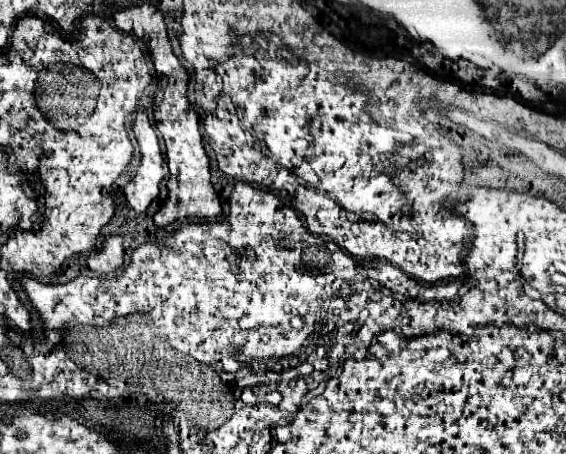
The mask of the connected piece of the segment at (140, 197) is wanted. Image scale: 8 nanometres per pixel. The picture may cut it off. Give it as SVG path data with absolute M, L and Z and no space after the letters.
M138 111L134 135L136 135L138 145L140 145L142 163L140 163L134 179L124 187L124 195L126 195L128 205L136 213L144 213L158 199L160 181L164 179L162 153L158 147L158 137L156 137L156 131L152 129L148 117L144 115L144 111Z

